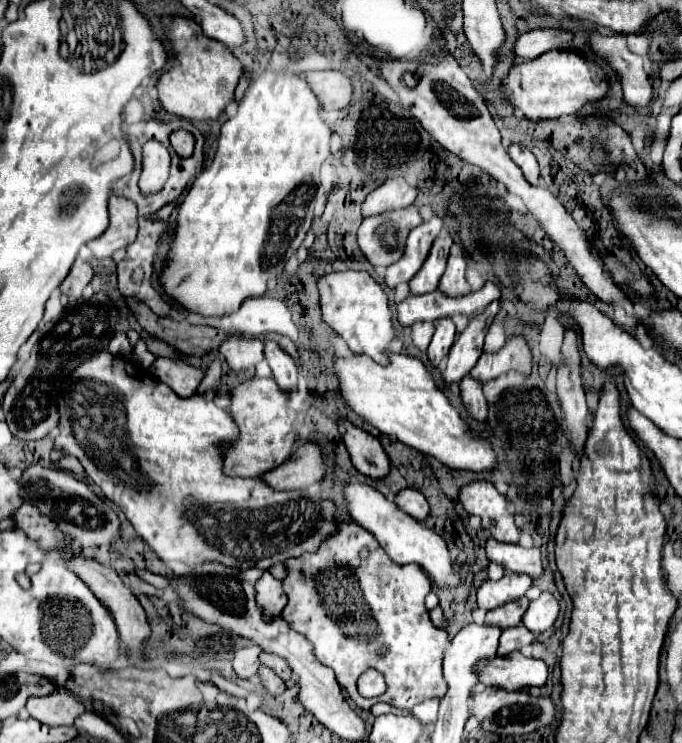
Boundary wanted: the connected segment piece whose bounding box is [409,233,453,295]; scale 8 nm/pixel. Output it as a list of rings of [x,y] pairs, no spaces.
[[[443,233],[435,239],[429,257],[425,259],[421,271],[417,271],[417,275],[409,281],[411,293],[413,295],[423,295],[427,291],[435,291],[439,285],[439,279],[445,271],[445,263],[449,257],[449,249],[453,245],[453,237],[449,233]]]

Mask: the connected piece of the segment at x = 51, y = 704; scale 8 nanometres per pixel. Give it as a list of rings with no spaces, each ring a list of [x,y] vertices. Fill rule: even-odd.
[[[65,693],[27,699],[27,713],[43,725],[73,725],[75,717],[85,711],[85,705]]]

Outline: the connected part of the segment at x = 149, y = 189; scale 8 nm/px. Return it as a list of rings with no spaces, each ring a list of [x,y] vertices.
[[[151,141],[145,143],[143,147],[143,173],[139,179],[139,187],[143,189],[143,193],[155,193],[163,187],[163,183],[169,177],[169,151]]]

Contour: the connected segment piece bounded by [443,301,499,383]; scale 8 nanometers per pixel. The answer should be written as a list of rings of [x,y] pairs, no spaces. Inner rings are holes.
[[[499,301],[489,303],[479,315],[473,315],[467,329],[457,337],[449,351],[447,367],[443,371],[443,379],[447,383],[459,383],[477,363],[483,353],[483,339],[491,327],[495,313],[499,311]]]

